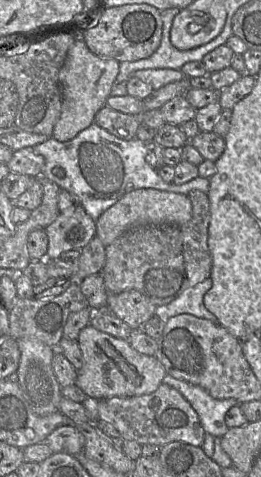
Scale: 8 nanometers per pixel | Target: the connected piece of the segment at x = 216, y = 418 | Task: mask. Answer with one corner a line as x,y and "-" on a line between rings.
167,374
162,383
179,391
195,410
200,424
206,432
201,448
206,456
212,458
214,438
222,437
227,432
225,415
231,407
237,406
238,402
234,399
215,399
203,388
178,380

